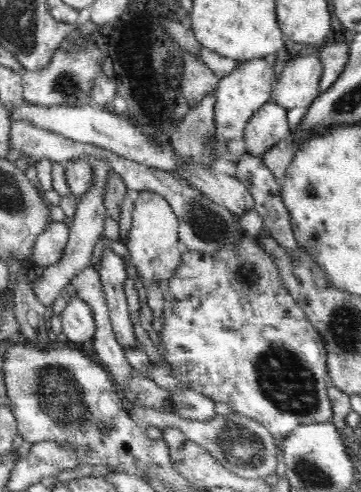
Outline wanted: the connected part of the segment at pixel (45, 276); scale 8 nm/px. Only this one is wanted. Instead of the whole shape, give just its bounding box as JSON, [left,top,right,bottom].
[30,161,110,307]

